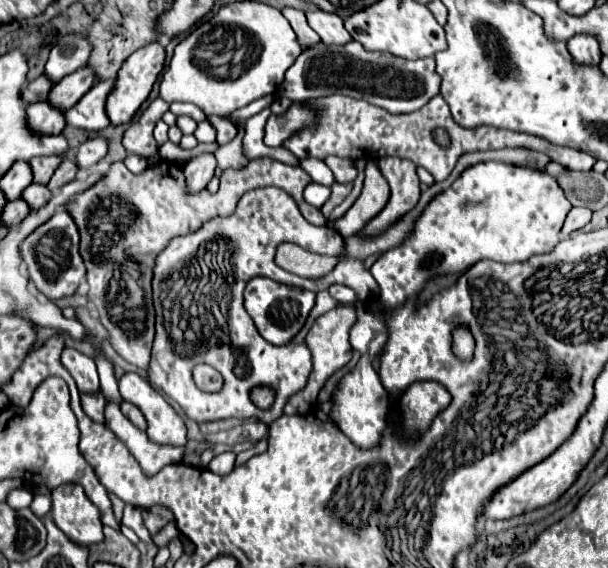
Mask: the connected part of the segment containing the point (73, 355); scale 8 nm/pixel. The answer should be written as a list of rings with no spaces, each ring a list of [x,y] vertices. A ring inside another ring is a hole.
[[[67,347],[61,355],[61,363],[65,365],[65,369],[71,373],[71,377],[75,379],[79,391],[97,391],[99,387],[99,377],[97,377],[97,367],[93,357],[87,357],[83,353],[79,353],[77,349]]]

